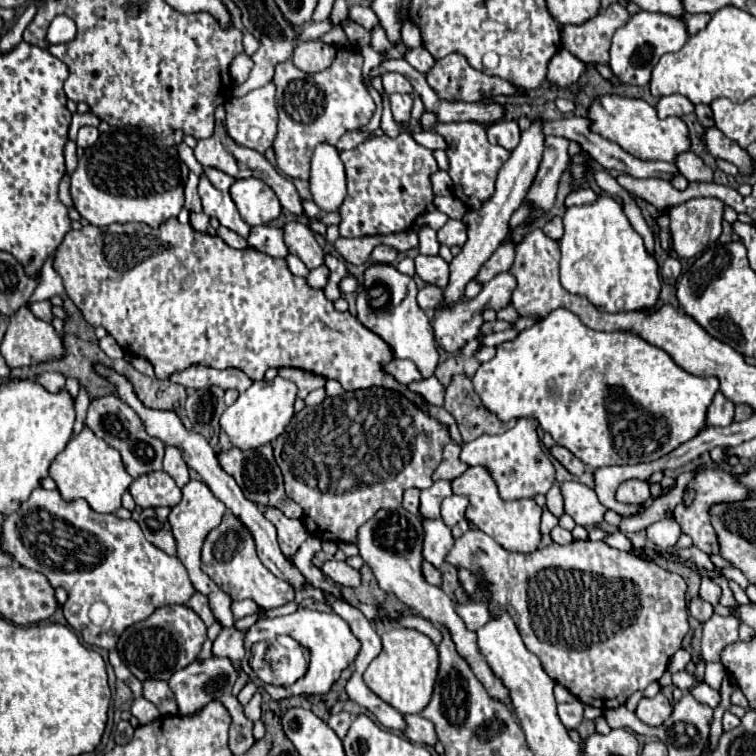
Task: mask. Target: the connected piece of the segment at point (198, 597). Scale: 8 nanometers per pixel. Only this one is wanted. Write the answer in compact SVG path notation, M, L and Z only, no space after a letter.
M195 593L195 595L187 601L187 607L191 607L191 609L203 619L203 623L205 623L207 627L217 621L215 615L213 615L213 611L211 611L211 607L209 607L209 599L207 599L205 595L201 595L201 593Z

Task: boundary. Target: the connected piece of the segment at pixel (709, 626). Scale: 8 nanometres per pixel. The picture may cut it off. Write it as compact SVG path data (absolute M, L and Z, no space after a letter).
M713 615L703 625L703 659L705 661L719 661L719 653L725 645L735 643L739 639L739 621L735 617Z

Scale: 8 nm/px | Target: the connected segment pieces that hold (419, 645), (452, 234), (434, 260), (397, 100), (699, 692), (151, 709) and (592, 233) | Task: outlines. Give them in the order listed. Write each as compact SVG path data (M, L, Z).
M405 627L385 631L381 635L381 641L383 641L383 649L363 673L363 681L373 693L377 693L383 701L387 701L397 711L405 715L421 713L431 699L433 685L437 679L437 667L439 667L437 647L427 635Z
M449 219L449 221L437 231L437 237L439 237L439 243L443 243L443 245L447 245L447 247L453 247L453 245L463 247L463 243L467 243L467 225L465 225L463 221Z
M417 255L415 257L415 269L417 275L431 285L437 287L447 287L447 279L449 279L449 263L443 261L441 257L425 257L425 255Z
M393 93L393 95L391 95L393 119L395 119L397 123L407 123L409 117L411 117L411 105L413 105L413 97L411 97L411 95Z
M701 683L701 685L693 687L693 689L691 689L691 693L693 693L693 697L695 697L697 701L701 701L701 703L705 703L705 705L713 707L713 709L715 709L715 707L719 705L719 701L721 701L719 691L711 689L707 683Z
M139 697L139 699L135 699L135 701L133 701L133 705L131 705L131 715L133 715L133 717L137 717L141 725L153 723L155 719L159 719L159 717L161 717L159 709L157 709L151 701L147 701L147 699L143 699L143 697Z
M603 195L593 205L569 207L563 217L563 225L565 235L561 239L561 285L567 291L575 291L587 297L599 311L605 313L645 311L645 309L649 311L655 307L661 293L657 261L651 255L647 255L641 235L631 227L629 219L625 217L617 201Z

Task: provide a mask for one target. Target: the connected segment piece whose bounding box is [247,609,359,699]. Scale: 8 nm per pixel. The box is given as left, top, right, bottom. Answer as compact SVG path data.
M297 609L291 615L285 617L275 617L275 619L259 619L247 635L247 653L249 647L255 641L261 639L275 639L277 635L289 635L295 641L299 641L303 647L309 649L309 667L307 673L295 681L293 685L287 687L273 687L273 685L265 685L267 693L273 699L283 699L287 695L323 695L331 689L331 685L339 679L341 671L345 667L349 667L357 653L359 653L359 639L351 633L349 625L337 615L337 613L321 613L321 611L311 611L311 609Z

